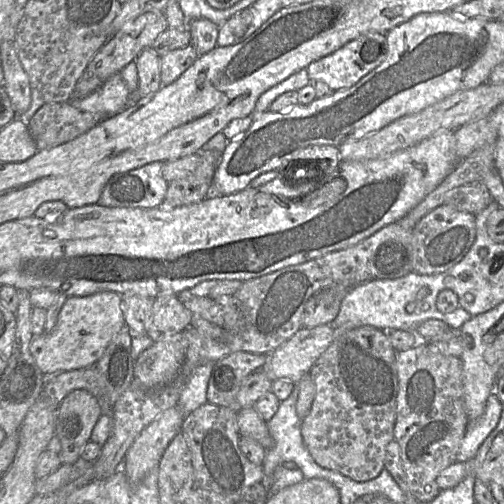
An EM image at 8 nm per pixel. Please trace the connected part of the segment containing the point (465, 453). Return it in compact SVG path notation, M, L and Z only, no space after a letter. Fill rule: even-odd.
M494 392L491 393L482 416L468 423L456 461L466 462L476 455L481 444L498 424L502 410L503 404Z

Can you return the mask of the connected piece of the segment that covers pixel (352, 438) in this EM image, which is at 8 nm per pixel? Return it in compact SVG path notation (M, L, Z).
M361 326L347 330L338 335L331 345L321 354L321 356L313 364L310 375L315 383L315 398L309 414L302 420L302 437L315 462L328 469L340 472L341 474L355 480L368 481L383 470L385 464L385 455L387 445L395 438L394 427L396 421L396 402L398 393L398 376L396 369L396 351L392 347L389 339L384 332L373 326Z

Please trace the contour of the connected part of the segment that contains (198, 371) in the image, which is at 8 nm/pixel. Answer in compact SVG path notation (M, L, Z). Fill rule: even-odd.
M214 363L199 365L188 377L177 404L184 416L208 403L207 387Z

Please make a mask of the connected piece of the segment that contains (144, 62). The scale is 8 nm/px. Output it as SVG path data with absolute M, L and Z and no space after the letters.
M152 47L143 49L135 59L138 88L129 96L128 106L155 94L161 87L161 57Z

